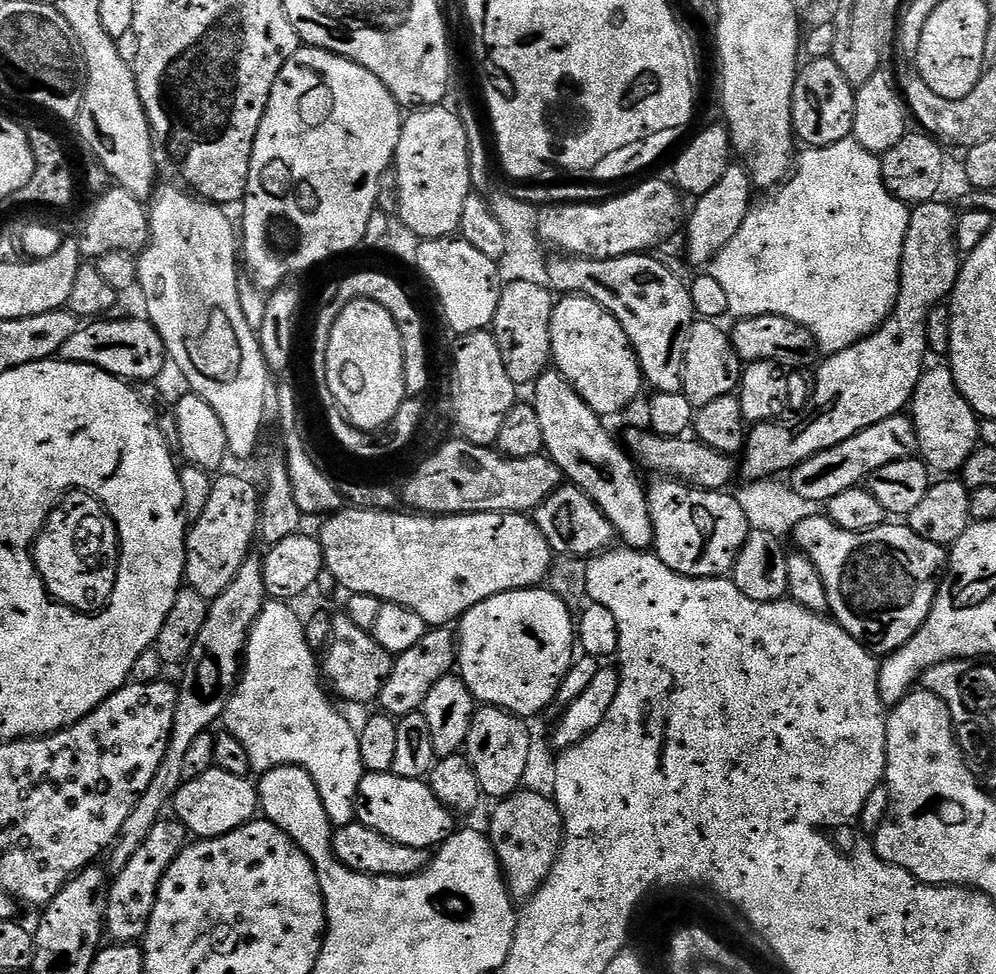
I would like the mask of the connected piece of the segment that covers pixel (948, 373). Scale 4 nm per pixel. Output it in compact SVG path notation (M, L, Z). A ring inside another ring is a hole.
M929 367L912 395L910 419L920 436L920 451L929 469L936 474L956 474L980 444L980 421L974 409L958 390L951 367Z

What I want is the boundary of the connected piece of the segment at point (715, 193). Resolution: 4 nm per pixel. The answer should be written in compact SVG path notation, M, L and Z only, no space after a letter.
M733 162L728 165L726 174L716 185L714 190L706 190L693 204L692 217L687 217L686 232L688 228L688 260L692 264L711 265L712 259L722 251L726 242L742 230L742 222L746 222L748 213L754 207L754 185L752 173L748 171L743 163Z

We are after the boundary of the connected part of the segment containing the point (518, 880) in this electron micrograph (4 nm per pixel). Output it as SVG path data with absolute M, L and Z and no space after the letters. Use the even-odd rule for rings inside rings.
M527 790L507 796L492 808L492 816L489 822L487 837L492 841L492 849L500 863L502 879L508 885L508 895L516 902L527 902L535 892L546 882L550 870L560 853L560 842L564 838L564 819L556 801L550 797L542 797L541 794Z

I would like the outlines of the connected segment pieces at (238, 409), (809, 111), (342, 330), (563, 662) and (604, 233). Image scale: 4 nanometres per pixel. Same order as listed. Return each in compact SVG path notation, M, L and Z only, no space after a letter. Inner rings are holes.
M183 187L162 188L151 197L148 244L139 253L136 266L138 292L144 295L144 308L148 311L144 311L146 319L161 336L167 359L176 363L177 370L192 387L189 389L210 402L214 414L218 414L222 430L226 430L229 453L244 460L255 454L260 431L266 427L264 407L270 391L270 364L260 348L257 329L252 328L250 322L246 322L246 314L242 314L240 284L236 280L238 232L232 229L232 220L223 207L189 194Z
M825 58L822 60L808 60L807 63L797 71L796 81L794 82L794 90L792 91L792 126L797 137L800 136L803 142L810 148L825 148L826 146L834 146L834 142L842 142L852 136L852 127L854 126L854 110L856 109L856 94L850 82L846 82L846 74L842 74L842 70L838 70L838 66L831 60Z
M352 301L338 314L330 334L329 348L326 350L325 378L340 411L355 428L360 428L363 432L379 433L392 421L394 414L398 414L398 406L402 406L406 399L402 338L398 334L398 326L394 326L394 318L390 318L390 314L378 302Z
M547 587L519 588L513 592L503 592L497 596L486 598L482 602L478 602L478 606L474 606L460 617L458 621L458 651L456 654L458 675L460 679L463 680L464 685L470 690L472 699L479 702L481 705L490 708L500 708L504 712L512 713L513 716L529 718L528 716L536 716L539 712L546 711L551 704L553 706L560 692L560 687L563 684L564 676L567 675L570 667L574 663L572 647L575 649L577 644L578 628L574 623L573 609L568 608L566 602L562 602L562 598L555 596Z
M648 180L645 184L640 184L637 188L632 188L629 192L624 192L621 196L616 196L613 200L606 201L605 204L556 204L553 208L541 207L539 209L540 217L536 223L536 230L540 235L541 241L543 241L549 249L551 249L550 247L556 248L552 250L559 250L565 256L575 256L581 260L613 260L619 256L635 256L637 254L651 253L653 250L656 250L652 248L658 247L659 244L666 243L679 228L680 231L682 228L682 216L680 220L680 199L682 199L682 196L669 181L668 184L664 180Z

